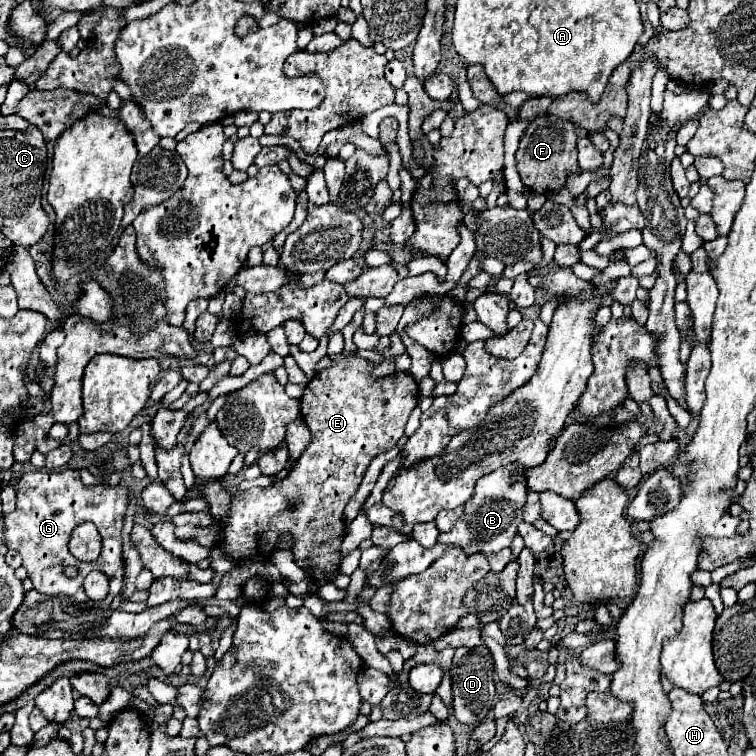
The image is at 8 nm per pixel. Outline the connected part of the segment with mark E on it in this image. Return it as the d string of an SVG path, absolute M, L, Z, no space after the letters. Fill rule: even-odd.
M350 357L344 361L334 361L330 367L312 377L302 395L302 419L312 433L310 445L304 449L296 465L290 469L290 475L278 481L274 487L260 489L250 487L246 491L236 491L228 519L222 521L222 541L220 549L224 555L234 559L236 563L246 563L252 559L270 557L276 551L276 541L282 533L290 531L294 537L292 553L298 567L308 567L312 575L318 579L320 575L332 573L340 561L340 543L346 533L346 523L342 519L344 507L358 491L358 485L370 465L370 461L388 449L392 449L398 439L404 435L404 425L418 405L418 383L408 371L396 371L396 375L372 377L372 369L376 365L362 357ZM286 499L296 501L296 509L288 509Z

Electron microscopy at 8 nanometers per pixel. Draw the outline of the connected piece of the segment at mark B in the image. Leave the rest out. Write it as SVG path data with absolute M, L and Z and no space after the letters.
M506 465L504 469L496 469L494 473L482 477L476 487L474 493L470 497L470 501L464 505L464 513L458 517L456 525L448 531L448 533L440 533L438 541L444 545L458 545L464 549L464 553L472 555L472 553L498 553L504 547L510 547L514 535L516 535L516 527L522 523L522 505L526 501L526 485L524 481L518 481L516 485L510 485L510 473L514 471L522 471L522 467L518 465Z

